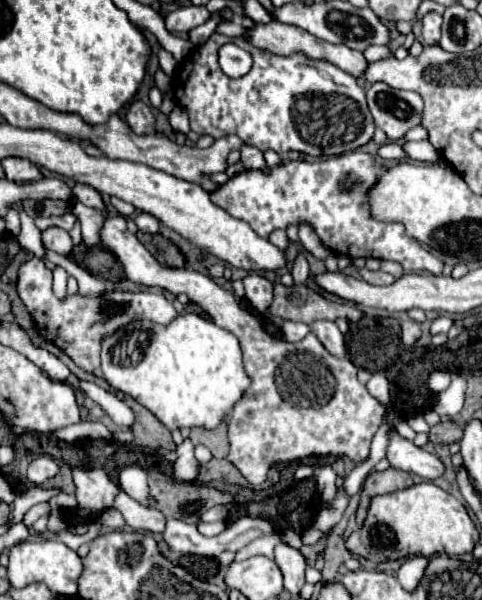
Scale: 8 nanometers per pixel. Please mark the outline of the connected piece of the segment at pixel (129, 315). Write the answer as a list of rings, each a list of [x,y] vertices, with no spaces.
[[[37,258],[27,260],[19,268],[17,290],[21,300],[29,308],[33,320],[37,322],[39,332],[47,340],[55,342],[85,372],[93,372],[99,366],[99,352],[101,352],[99,340],[103,338],[103,334],[111,334],[119,330],[119,326],[125,326],[127,322],[133,322],[133,320],[151,320],[159,324],[169,324],[171,320],[179,316],[173,304],[167,302],[163,294],[155,294],[155,292],[109,290],[107,294],[101,294],[95,298],[85,298],[81,294],[75,294],[59,302],[51,292],[51,270]]]

